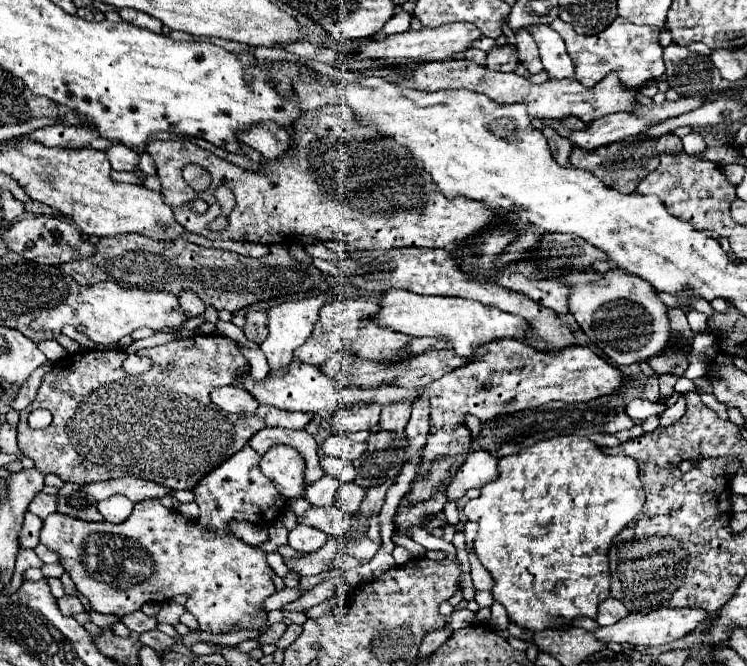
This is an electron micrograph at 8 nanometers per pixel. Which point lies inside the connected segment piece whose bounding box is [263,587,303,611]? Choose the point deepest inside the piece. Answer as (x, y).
(281, 598)

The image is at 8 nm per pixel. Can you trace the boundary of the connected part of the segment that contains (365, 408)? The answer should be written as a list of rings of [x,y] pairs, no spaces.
[[[357,403],[349,409],[339,409],[333,419],[331,425],[337,433],[345,433],[345,431],[371,431],[373,427],[379,425],[379,413],[381,407],[379,405],[369,405],[369,403]]]

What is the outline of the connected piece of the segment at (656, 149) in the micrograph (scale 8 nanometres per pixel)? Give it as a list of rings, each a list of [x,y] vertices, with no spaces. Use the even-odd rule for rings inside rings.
[[[637,135],[637,139],[625,139],[625,141],[617,141],[605,147],[599,147],[597,151],[585,151],[579,147],[573,147],[571,151],[571,165],[577,169],[585,169],[589,173],[593,173],[597,179],[601,179],[609,189],[613,191],[621,191],[621,193],[633,193],[637,183],[641,179],[645,179],[651,171],[657,169],[659,165],[659,155],[665,151],[663,147],[679,147],[681,149],[681,141],[671,143],[669,139],[673,139],[671,135],[665,137],[645,137],[645,135]]]

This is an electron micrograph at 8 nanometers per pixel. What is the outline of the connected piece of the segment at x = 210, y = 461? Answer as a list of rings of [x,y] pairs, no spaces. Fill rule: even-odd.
[[[191,335],[161,347],[141,349],[137,355],[147,355],[153,359],[155,365],[149,373],[137,377],[127,375],[121,367],[127,359],[123,349],[91,349],[59,359],[51,365],[51,371],[43,375],[37,397],[27,409],[21,411],[17,435],[21,453],[31,457],[43,475],[53,473],[63,481],[77,485],[129,475],[163,483],[163,487],[169,489],[195,489],[205,475],[243,449],[259,429],[277,425],[287,429],[303,429],[313,417],[309,413],[291,413],[275,407],[259,407],[261,413],[255,415],[233,415],[213,405],[211,391],[221,385],[239,383],[243,369],[249,369],[249,361],[241,353],[237,341],[225,335]],[[35,409],[51,411],[53,423],[45,429],[31,429],[27,419]]]

